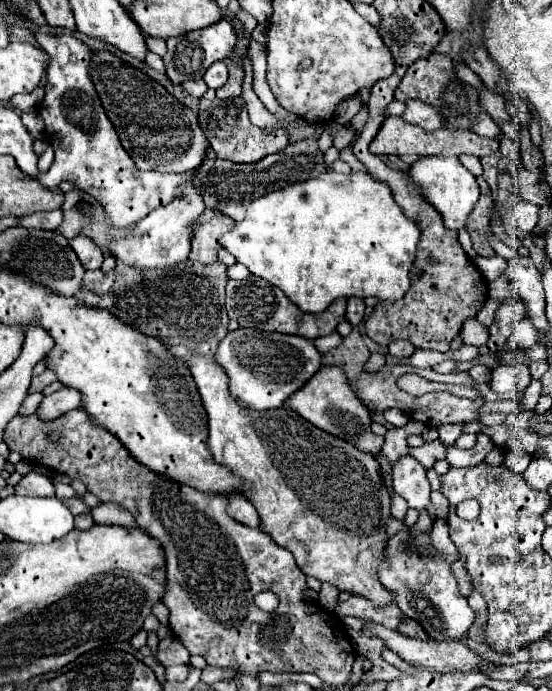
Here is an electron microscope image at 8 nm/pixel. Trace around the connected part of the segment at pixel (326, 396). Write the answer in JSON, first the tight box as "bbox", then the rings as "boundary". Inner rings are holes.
{"bbox":[286,366,384,454],"boundary":[[[322,366],[300,390],[296,390],[286,402],[288,408],[292,408],[294,412],[298,412],[304,420],[312,422],[314,426],[340,436],[342,440],[348,440],[350,444],[354,444],[356,448],[360,448],[362,452],[370,452],[376,454],[380,452],[380,446],[384,442],[384,438],[374,436],[370,432],[370,412],[368,408],[362,404],[362,400],[352,392],[348,378],[344,374],[344,370],[340,366]]]}

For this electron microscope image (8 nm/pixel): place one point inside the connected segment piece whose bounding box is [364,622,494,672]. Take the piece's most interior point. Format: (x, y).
(454, 656)

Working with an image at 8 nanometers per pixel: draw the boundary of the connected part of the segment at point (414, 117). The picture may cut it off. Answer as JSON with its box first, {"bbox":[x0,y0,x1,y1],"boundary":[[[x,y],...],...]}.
{"bbox":[402,100,442,130],"boundary":[[[406,100],[406,110],[404,110],[402,118],[424,130],[442,128],[442,120],[436,116],[436,110],[428,108],[428,104],[424,104],[420,100]]]}

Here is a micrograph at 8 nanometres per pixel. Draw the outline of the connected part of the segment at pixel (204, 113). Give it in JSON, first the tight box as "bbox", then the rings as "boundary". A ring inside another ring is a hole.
{"bbox":[198,96,288,164],"boundary":[[[242,96],[238,100],[206,100],[200,98],[200,110],[198,110],[198,124],[202,132],[206,134],[210,146],[222,160],[230,160],[234,164],[254,164],[262,160],[268,154],[276,154],[288,146],[288,134],[284,130],[278,132],[264,132],[262,128],[254,126],[248,120],[246,104]]]}

